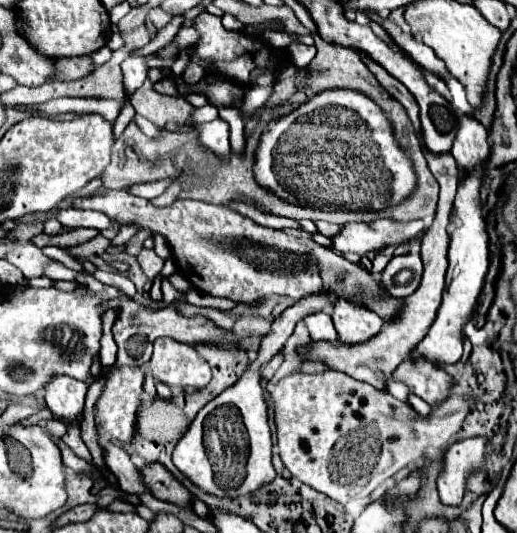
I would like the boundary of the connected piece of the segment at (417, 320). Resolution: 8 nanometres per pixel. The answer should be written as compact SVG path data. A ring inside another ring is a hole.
M424 148L428 166L434 174L434 178L440 184L440 200L438 200L438 208L436 208L436 218L432 222L432 226L424 232L422 238L422 262L424 262L424 274L422 274L422 282L420 288L408 296L404 300L404 308L402 308L402 316L398 316L398 320L392 322L384 322L384 328L378 336L374 336L372 340L364 342L364 344L356 344L356 346L344 346L340 342L330 344L330 342L318 342L318 344L310 344L310 348L304 352L304 356L308 360L324 360L332 370L340 370L356 380L364 380L370 386L378 388L378 390L386 390L386 384L392 380L394 370L398 368L400 362L404 362L410 356L410 348L414 348L428 332L430 324L436 318L436 310L440 306L440 298L442 298L442 290L444 290L444 274L448 268L448 222L450 222L450 210L452 210L452 202L456 196L456 188L458 188L458 176L460 170L456 168L456 162L450 154L432 154Z

